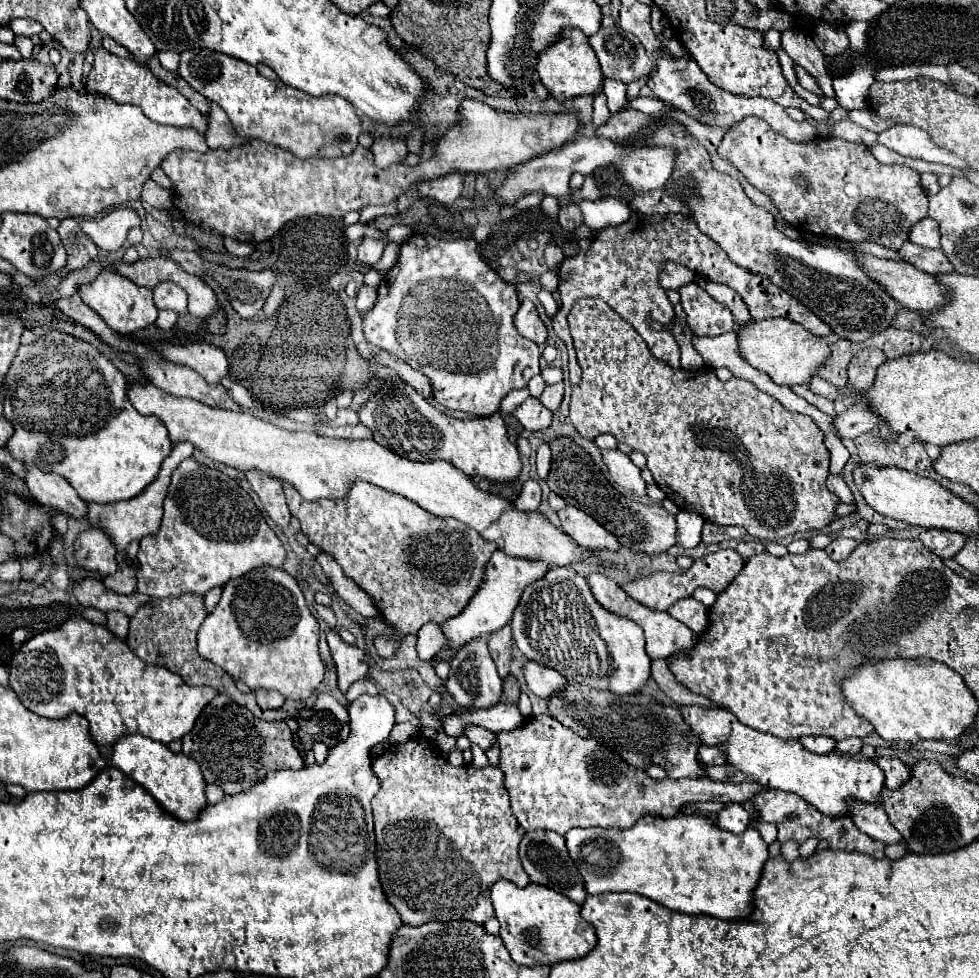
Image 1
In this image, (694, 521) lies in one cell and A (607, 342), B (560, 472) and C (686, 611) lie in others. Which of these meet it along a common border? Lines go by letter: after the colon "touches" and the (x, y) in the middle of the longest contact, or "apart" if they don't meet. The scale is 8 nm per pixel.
A: touches (694, 512)
B: touches (675, 531)
C: apart

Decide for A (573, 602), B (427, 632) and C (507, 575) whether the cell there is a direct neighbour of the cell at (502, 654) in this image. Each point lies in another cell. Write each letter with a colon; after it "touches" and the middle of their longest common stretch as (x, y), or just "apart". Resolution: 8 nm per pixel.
A: touches (511, 630)
B: apart
C: touches (500, 628)

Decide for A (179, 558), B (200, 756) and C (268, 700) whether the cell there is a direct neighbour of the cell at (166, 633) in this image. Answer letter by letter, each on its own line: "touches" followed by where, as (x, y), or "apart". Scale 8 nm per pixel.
A: touches (177, 595)
B: touches (237, 702)
C: touches (256, 700)

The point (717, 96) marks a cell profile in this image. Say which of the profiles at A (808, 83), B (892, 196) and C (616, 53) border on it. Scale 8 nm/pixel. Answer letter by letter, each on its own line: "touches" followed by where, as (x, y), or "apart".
A: apart
B: touches (773, 128)
C: touches (655, 65)

